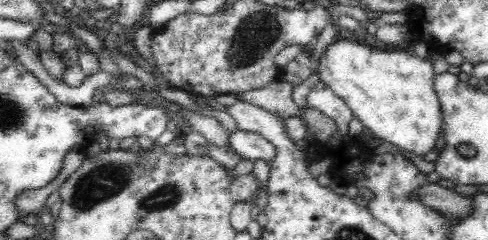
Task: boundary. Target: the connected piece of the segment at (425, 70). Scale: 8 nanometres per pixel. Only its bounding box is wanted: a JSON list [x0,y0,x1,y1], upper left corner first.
[314,35,441,156]

